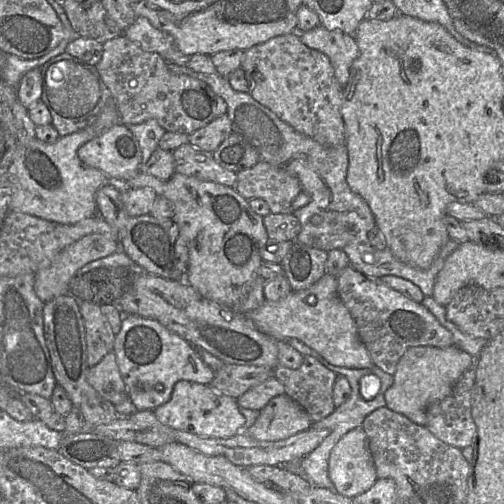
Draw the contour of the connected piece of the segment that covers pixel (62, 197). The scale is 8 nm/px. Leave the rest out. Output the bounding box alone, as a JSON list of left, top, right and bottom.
[6,101,123,225]

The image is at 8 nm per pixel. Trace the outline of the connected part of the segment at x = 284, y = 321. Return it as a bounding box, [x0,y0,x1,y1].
[246,273,374,369]

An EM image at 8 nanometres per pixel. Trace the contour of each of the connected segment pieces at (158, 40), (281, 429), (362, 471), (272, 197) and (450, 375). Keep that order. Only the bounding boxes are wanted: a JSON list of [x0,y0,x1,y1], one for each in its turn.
[[122,17,189,65],[246,394,312,441],[328,427,378,499],[235,162,302,213],[384,345,474,426]]

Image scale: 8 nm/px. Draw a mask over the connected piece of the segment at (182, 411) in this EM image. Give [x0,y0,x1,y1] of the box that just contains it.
[153,381,245,439]

